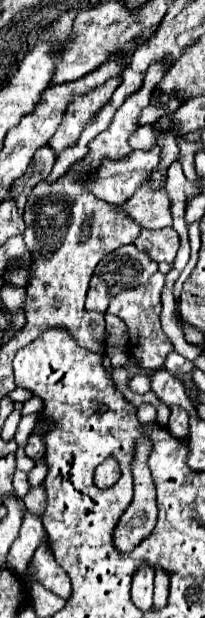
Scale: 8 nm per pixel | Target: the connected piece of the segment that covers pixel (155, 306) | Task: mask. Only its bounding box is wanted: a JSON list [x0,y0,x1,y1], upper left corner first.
[107,272,173,370]

